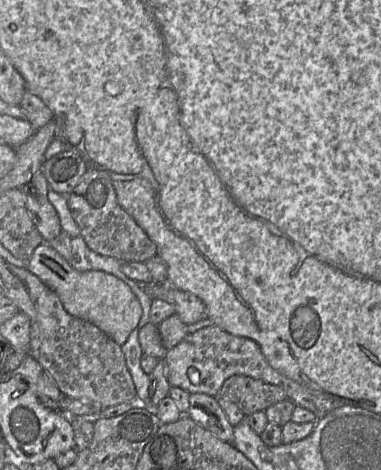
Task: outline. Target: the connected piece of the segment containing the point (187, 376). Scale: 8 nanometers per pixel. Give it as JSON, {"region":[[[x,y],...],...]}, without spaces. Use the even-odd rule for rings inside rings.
{"region":[[[214,324],[187,334],[180,343],[166,351],[163,360],[167,365],[169,384],[190,394],[217,397],[225,380],[234,375],[243,375],[281,387],[296,406],[310,410],[317,419],[345,405],[322,397],[274,370],[254,340],[233,335]]]}

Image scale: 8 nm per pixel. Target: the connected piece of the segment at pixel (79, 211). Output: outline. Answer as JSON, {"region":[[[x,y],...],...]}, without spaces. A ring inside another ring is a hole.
{"region":[[[88,169],[67,195],[67,204],[80,229],[80,235],[92,251],[118,261],[145,262],[157,255],[155,243],[118,203],[115,189],[107,175]]]}

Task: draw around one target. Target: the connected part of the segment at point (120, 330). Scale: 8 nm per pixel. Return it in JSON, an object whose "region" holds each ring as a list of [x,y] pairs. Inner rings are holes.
{"region":[[[45,242],[34,250],[26,267],[58,295],[70,315],[91,322],[118,345],[123,345],[138,325],[142,314],[140,301],[116,276],[103,271],[77,271]]]}

